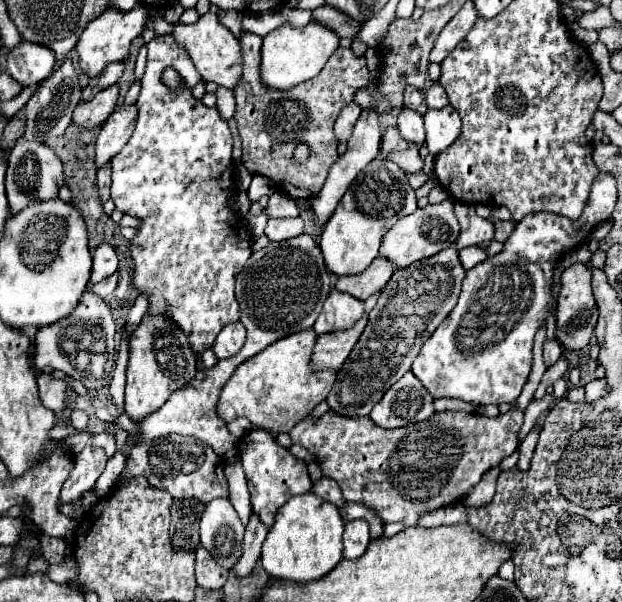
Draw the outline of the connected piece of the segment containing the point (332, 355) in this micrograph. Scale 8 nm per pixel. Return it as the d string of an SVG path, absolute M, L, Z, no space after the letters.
M368 313L362 315L362 319L354 325L348 327L346 331L332 331L330 335L320 335L314 347L312 355L312 365L316 369L338 369L346 361L346 355L350 355L352 347L360 339L364 327L368 321Z

